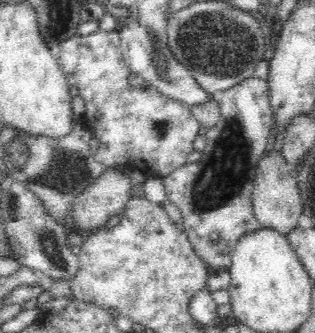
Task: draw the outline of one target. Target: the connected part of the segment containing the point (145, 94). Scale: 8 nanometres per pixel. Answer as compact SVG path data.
M100 30L99 32L95 32L95 34L89 34L89 36L79 36L76 34L61 44L60 55L57 58L57 62L60 69L65 73L67 83L70 87L77 87L77 89L79 89L79 95L85 100L86 110L84 115L87 116L87 122L95 128L94 136L96 136L100 142L99 148L94 154L95 159L107 166L119 164L127 166L129 169L139 170L139 172L143 172L147 178L165 178L171 173L174 173L178 168L181 168L184 164L187 164L187 158L189 158L189 154L194 150L193 142L195 142L195 138L197 138L197 135L199 134L200 122L196 118L193 118L191 105L167 98L163 93L159 92L159 90L153 89L151 86L131 86L127 79L129 74L128 66L123 60L120 44L120 31L103 32Z

